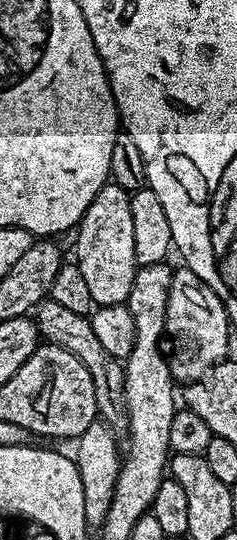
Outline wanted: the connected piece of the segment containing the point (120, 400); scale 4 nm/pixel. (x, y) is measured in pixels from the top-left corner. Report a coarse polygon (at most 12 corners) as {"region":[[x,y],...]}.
{"region":[[47,298],[32,319],[43,341],[76,354],[99,417],[125,429],[123,365],[90,317]]}

